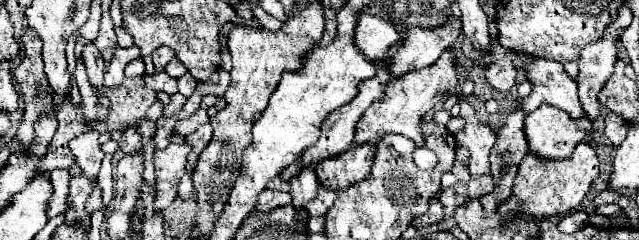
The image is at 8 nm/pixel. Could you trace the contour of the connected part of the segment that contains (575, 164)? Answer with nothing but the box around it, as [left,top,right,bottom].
[498,143,600,221]

